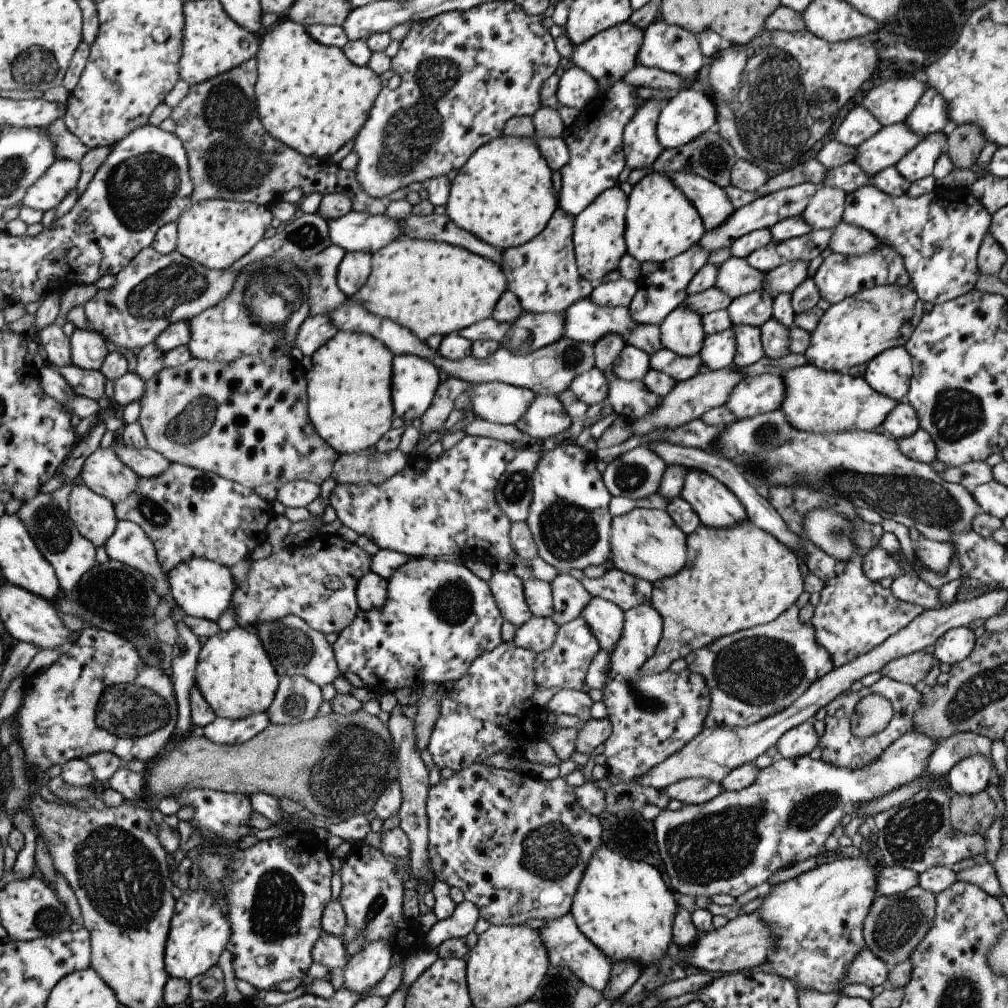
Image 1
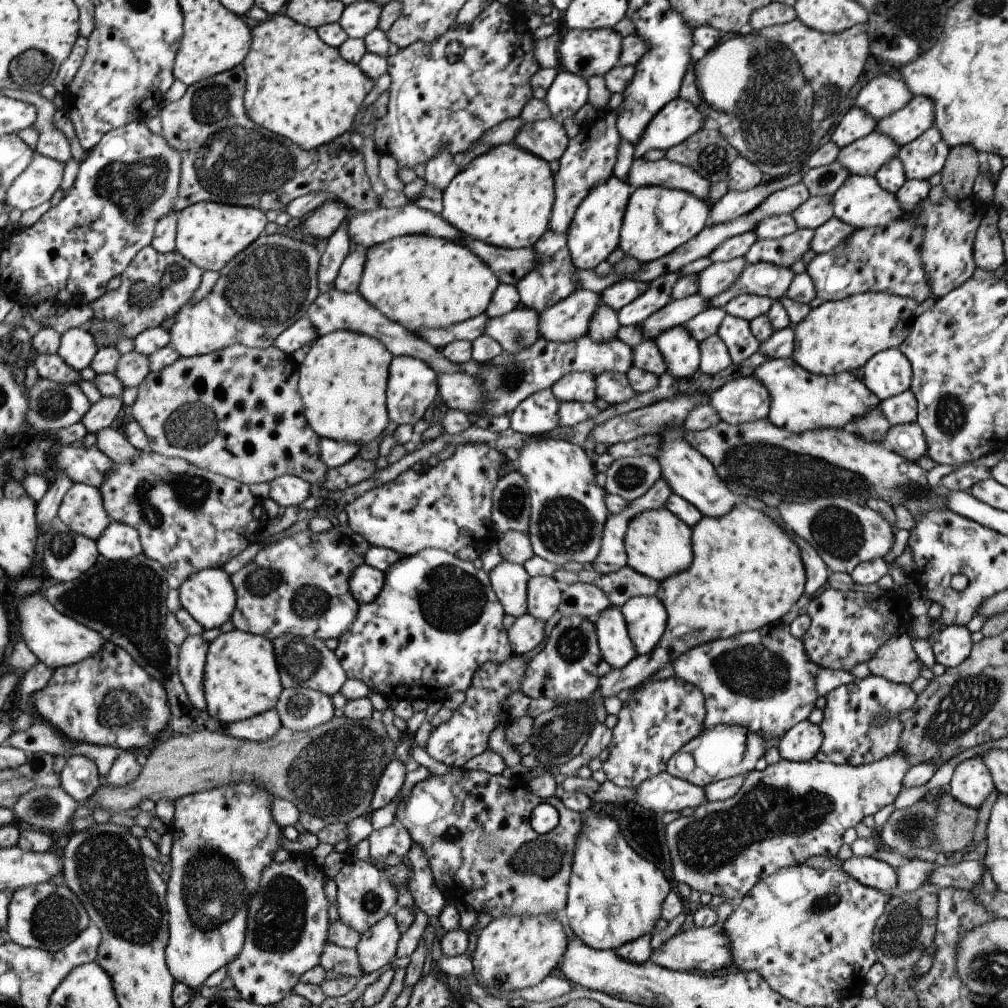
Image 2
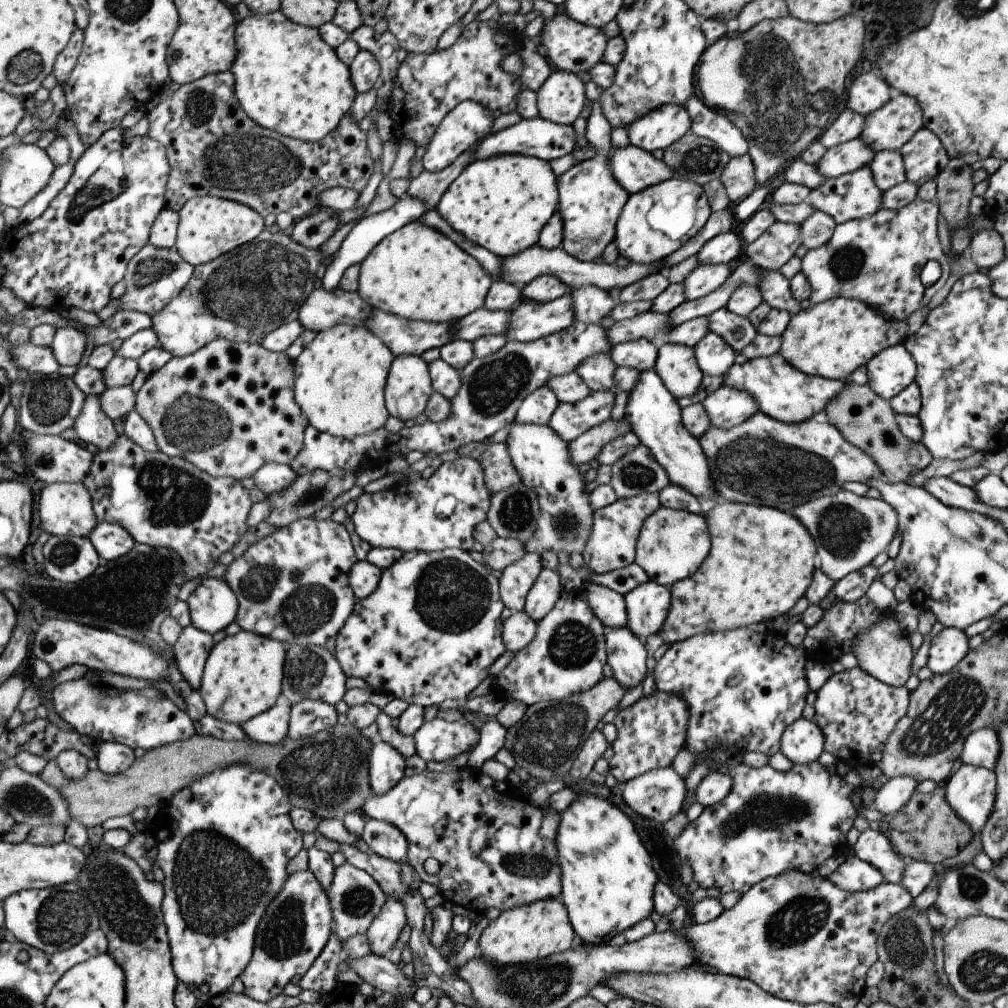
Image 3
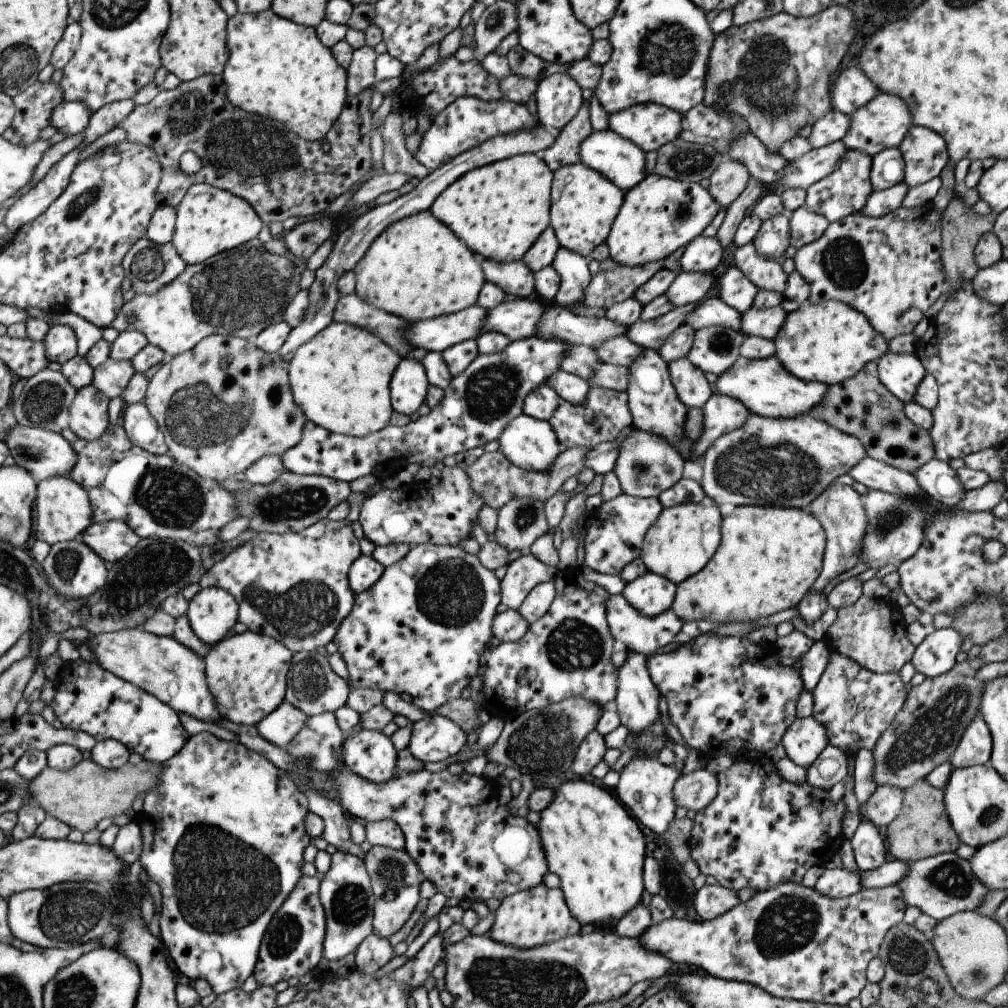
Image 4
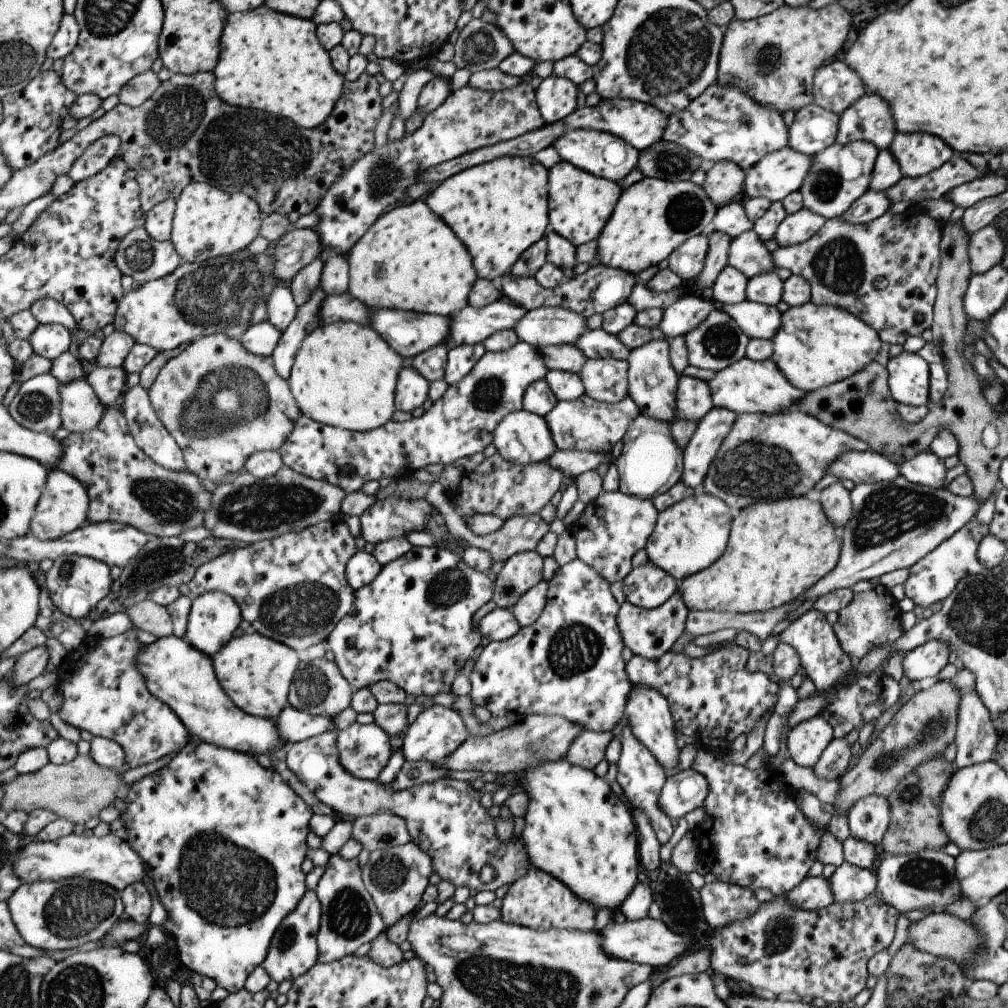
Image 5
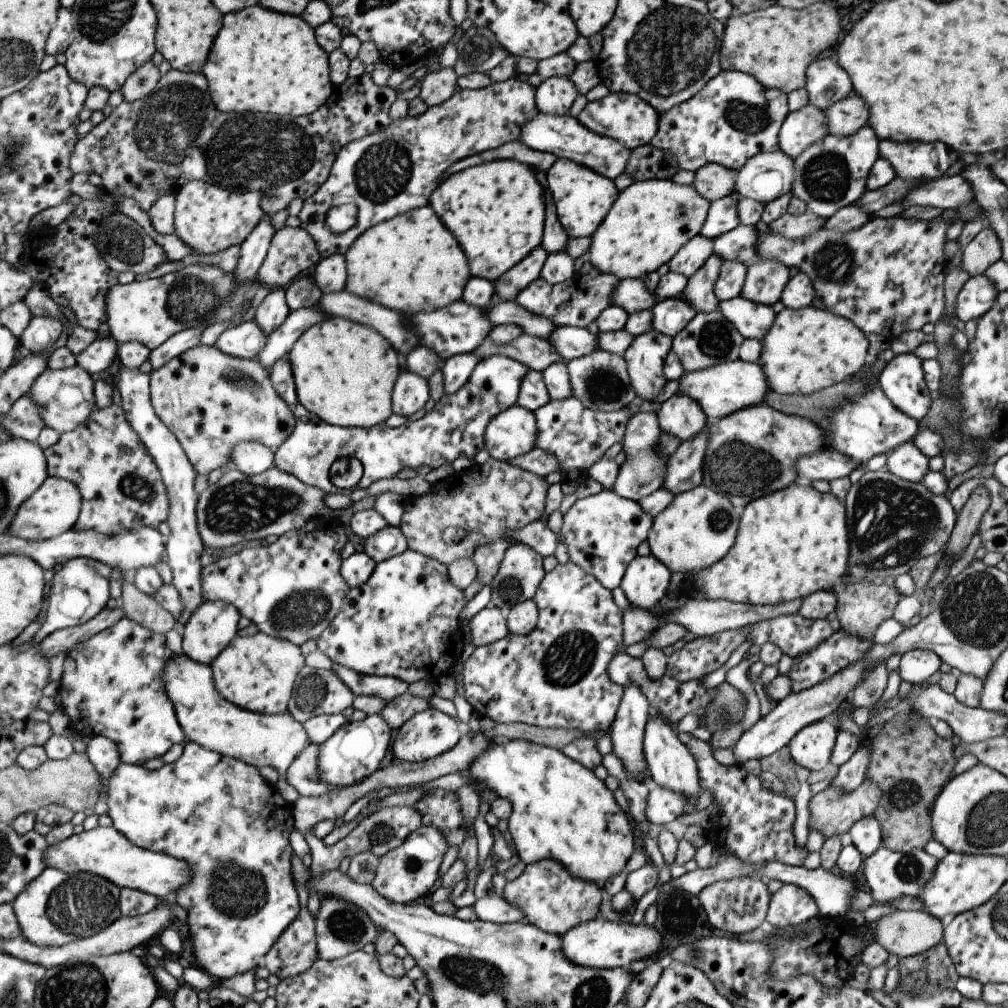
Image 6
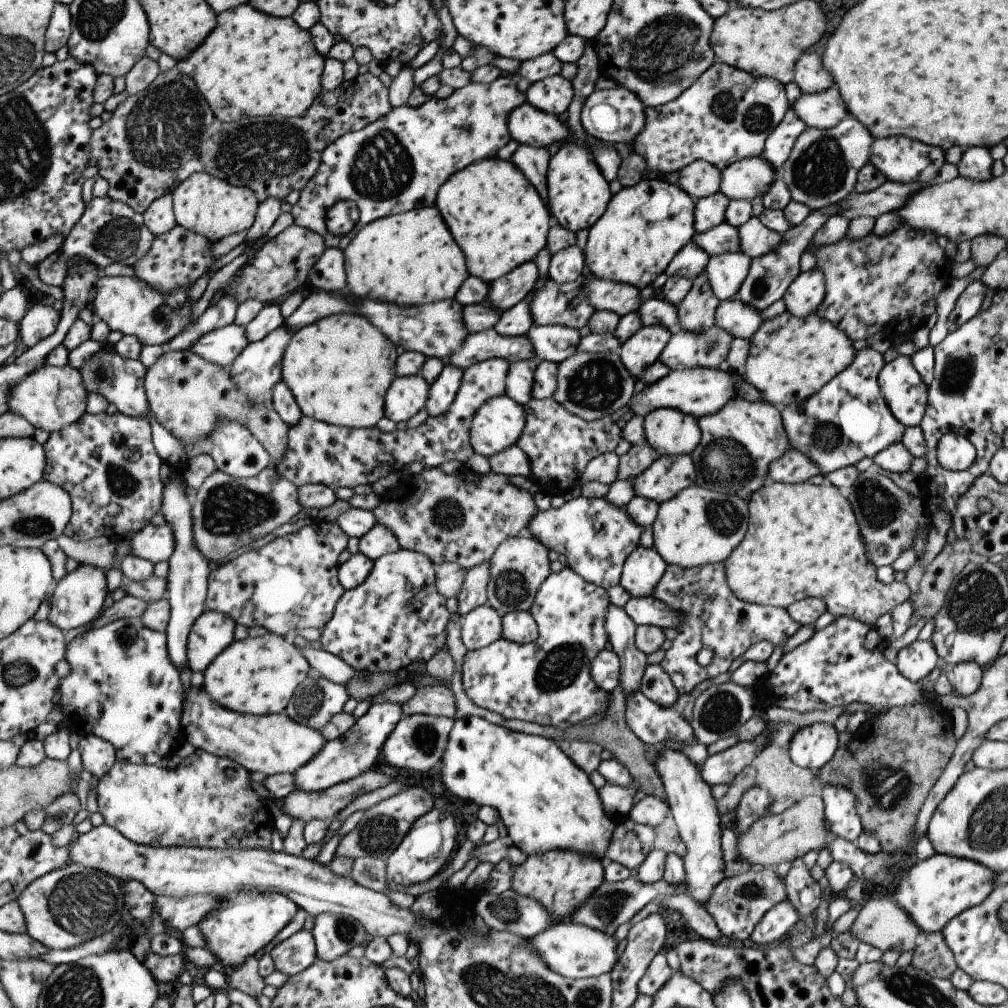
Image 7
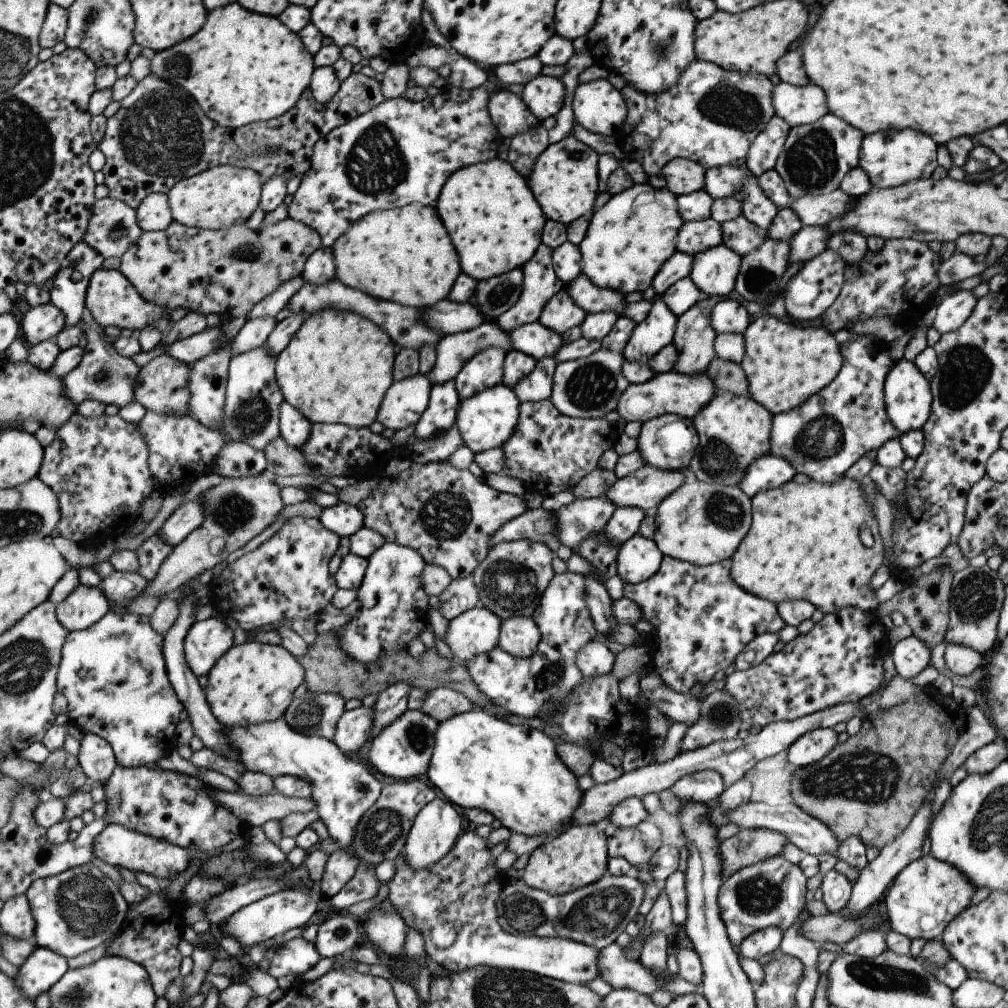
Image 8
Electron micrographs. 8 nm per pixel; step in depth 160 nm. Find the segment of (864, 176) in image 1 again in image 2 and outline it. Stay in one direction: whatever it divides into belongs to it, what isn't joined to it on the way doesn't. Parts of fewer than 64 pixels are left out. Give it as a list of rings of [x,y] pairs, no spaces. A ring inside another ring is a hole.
[[[837,160],[820,167],[805,168],[803,174],[800,182],[805,185],[809,196],[832,196],[851,175]]]

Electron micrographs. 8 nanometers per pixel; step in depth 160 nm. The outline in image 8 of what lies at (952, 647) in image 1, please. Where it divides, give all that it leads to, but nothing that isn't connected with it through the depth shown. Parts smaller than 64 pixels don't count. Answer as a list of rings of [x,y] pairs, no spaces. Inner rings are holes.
[[[912,635],[899,640],[892,649],[889,649],[889,654],[895,672],[906,680],[917,676],[921,670],[931,664],[929,648]]]

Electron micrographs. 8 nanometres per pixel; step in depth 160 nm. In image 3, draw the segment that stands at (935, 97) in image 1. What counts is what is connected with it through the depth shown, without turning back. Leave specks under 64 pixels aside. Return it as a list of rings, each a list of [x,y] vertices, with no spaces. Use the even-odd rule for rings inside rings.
[[[894,93],[881,108],[863,118],[858,138],[874,153],[899,151],[922,127],[921,108],[915,99]]]

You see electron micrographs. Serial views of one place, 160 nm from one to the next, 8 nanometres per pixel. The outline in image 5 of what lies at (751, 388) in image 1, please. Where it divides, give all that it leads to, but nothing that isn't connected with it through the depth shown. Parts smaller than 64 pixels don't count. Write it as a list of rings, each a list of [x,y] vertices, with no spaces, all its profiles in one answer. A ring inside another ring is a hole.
[[[712,406],[696,422],[694,433],[682,450],[682,471],[679,481],[685,486],[700,490],[709,464],[736,416],[731,409]]]

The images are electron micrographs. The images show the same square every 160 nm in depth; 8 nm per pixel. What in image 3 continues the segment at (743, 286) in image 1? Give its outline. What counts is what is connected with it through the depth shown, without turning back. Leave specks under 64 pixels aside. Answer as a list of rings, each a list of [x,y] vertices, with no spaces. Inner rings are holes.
[[[727,264],[698,265],[681,282],[684,300],[696,300],[713,292],[730,276],[729,272]]]

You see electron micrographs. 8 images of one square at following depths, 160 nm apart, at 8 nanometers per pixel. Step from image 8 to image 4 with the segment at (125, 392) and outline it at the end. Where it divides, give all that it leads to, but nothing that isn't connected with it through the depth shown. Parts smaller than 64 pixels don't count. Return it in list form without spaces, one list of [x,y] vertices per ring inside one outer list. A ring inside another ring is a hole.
[[[142,402],[123,406],[122,414],[121,426],[131,444],[152,455],[167,453],[167,447],[156,420],[151,418]]]

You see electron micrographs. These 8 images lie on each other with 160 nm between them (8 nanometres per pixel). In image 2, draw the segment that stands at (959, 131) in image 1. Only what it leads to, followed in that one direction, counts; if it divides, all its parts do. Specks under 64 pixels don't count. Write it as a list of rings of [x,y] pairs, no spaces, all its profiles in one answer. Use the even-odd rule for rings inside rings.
[[[959,145],[948,149],[940,170],[940,184],[946,197],[955,200],[972,195],[972,184],[980,171],[977,153],[971,145]]]

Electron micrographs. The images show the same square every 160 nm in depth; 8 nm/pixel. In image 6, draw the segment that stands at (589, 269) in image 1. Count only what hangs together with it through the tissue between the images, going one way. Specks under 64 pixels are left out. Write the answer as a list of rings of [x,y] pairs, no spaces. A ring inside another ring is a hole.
[[[556,158],[545,169],[547,190],[551,194],[553,206],[559,225],[570,238],[589,236],[595,232],[598,225],[607,215],[611,204],[618,196],[614,182],[609,178],[593,172],[586,165],[577,164],[573,160]]]

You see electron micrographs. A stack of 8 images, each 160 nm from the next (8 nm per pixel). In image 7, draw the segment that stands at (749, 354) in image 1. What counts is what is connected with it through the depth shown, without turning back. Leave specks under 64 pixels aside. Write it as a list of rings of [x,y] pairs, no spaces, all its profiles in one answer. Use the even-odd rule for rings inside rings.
[[[649,299],[637,310],[642,326],[661,325],[669,333],[680,330],[676,307],[663,300]]]

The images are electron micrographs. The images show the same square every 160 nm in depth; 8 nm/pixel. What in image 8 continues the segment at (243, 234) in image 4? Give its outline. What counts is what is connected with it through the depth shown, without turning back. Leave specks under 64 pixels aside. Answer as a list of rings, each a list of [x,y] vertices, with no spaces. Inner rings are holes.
[[[215,166],[179,180],[165,195],[171,217],[179,224],[197,229],[220,230],[246,222],[259,205],[259,176],[251,168]]]

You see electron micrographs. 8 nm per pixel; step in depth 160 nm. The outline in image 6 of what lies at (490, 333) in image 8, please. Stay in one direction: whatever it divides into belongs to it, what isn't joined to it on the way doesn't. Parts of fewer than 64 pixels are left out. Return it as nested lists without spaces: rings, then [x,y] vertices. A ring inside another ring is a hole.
[[[524,333],[506,344],[493,344],[493,340],[489,340],[489,336],[485,336],[479,347],[476,347],[471,354],[477,360],[489,356],[505,356],[523,364],[525,368],[535,371],[541,371],[553,362],[563,362],[545,339],[528,336]]]

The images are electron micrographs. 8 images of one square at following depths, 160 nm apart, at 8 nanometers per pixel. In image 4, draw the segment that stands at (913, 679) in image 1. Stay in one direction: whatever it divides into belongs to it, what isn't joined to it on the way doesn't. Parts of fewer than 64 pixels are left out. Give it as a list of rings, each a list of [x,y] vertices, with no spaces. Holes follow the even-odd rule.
[[[861,596],[855,604],[837,610],[836,618],[825,634],[825,640],[831,650],[854,660],[869,672],[898,673],[905,662],[910,662],[914,651],[914,646],[905,637],[905,628],[901,608],[895,602]]]

